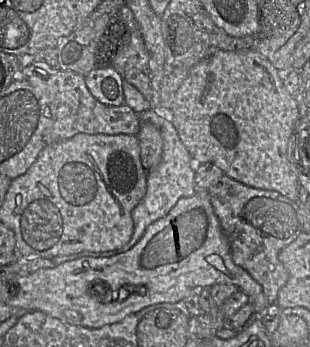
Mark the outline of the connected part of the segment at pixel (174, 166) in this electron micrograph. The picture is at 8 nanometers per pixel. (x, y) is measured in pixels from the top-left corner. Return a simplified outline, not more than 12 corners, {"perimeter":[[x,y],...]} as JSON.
{"perimeter":[[139,113],[163,138],[160,164],[132,210],[121,253],[176,203],[196,194],[195,163],[167,114]]}

